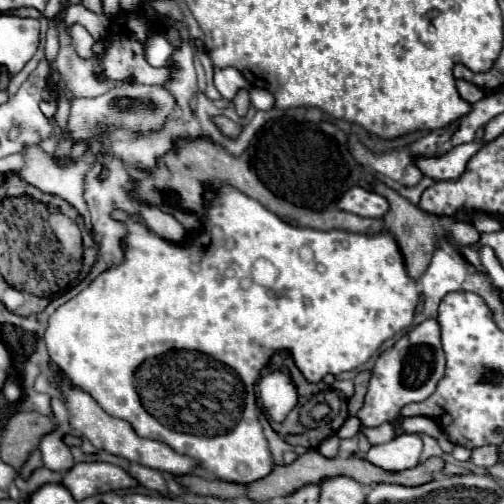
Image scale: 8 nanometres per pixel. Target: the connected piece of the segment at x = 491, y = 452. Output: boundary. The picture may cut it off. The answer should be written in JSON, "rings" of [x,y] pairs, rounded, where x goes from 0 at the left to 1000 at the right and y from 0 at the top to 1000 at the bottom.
{"rings":[[[966,883],[966,887],[954,887],[954,891],[938,891],[938,903],[935,903],[938,919],[946,927],[974,927],[986,919],[986,887],[978,883]]]}

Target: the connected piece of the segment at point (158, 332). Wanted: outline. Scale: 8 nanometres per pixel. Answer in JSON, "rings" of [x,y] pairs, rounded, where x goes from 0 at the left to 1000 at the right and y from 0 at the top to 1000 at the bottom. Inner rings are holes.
{"rings":[[[442,367],[435,383],[431,379],[411,383],[411,395],[419,399],[419,415],[415,415],[411,431],[403,435],[411,454],[391,462],[391,478],[379,470],[367,486],[343,486],[339,478],[327,478],[315,466],[296,462],[284,446],[256,438],[252,427],[240,419],[224,423],[224,431],[248,438],[252,454],[256,454],[256,466],[248,470],[248,518],[236,530],[224,530],[224,534],[200,542],[169,577],[161,577],[153,589],[145,589],[129,605],[121,605],[97,629],[89,677],[93,677],[101,716],[117,720],[121,732],[141,748],[141,756],[149,756],[149,764],[161,768],[165,776],[181,780],[185,792],[192,792],[192,800],[216,823],[256,835],[276,867],[312,871],[319,879],[331,879],[351,899],[383,907],[387,915],[395,915],[395,931],[403,938],[423,938],[415,946],[431,946],[442,954],[466,954],[466,958],[498,958],[498,954],[526,946],[542,927],[542,911],[538,911],[530,871],[522,863],[518,843],[494,843],[494,800],[506,804],[506,756],[510,756],[522,724],[530,724],[534,708],[550,692],[573,692],[589,728],[621,760],[637,756],[645,748],[645,740],[669,744],[677,736],[696,736],[696,732],[720,724],[756,688],[760,677],[776,673],[784,661],[808,653],[819,641],[823,609],[831,601],[831,577],[827,577],[827,562],[808,546],[800,510],[788,494],[788,482],[780,478],[780,470],[772,462],[728,470],[728,466],[708,466],[708,462],[688,462],[688,458],[629,458],[629,454],[581,450],[573,442],[558,442],[558,435],[546,423],[538,423],[534,415],[526,415],[514,399],[490,391],[486,383],[478,383],[454,367]],[[419,450],[438,450],[446,478],[466,474],[458,510],[454,510],[454,498],[450,498],[450,506],[446,506],[446,498],[442,498],[442,506],[411,506],[415,502],[411,482],[423,478]],[[514,510],[534,514],[554,534],[554,550],[542,569],[510,565],[498,554],[498,526]]]}

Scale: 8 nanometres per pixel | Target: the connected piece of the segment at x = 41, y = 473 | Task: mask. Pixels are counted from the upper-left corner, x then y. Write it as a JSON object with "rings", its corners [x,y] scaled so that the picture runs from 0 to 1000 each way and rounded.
{"rings":[[[73,931],[62,942],[62,954],[54,958],[58,962],[58,978],[73,974],[89,958],[121,958],[121,938],[109,938],[109,935],[97,935],[97,931]]]}

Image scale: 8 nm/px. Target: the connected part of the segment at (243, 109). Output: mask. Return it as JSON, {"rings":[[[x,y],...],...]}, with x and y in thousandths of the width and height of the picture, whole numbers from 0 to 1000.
{"rings":[[[478,177],[478,181],[470,185],[470,192],[462,196],[462,204],[466,204],[466,212],[470,212],[470,228],[474,228],[474,232],[486,232],[486,228],[490,228],[490,216],[494,216],[494,185],[490,185],[486,177]]]}

